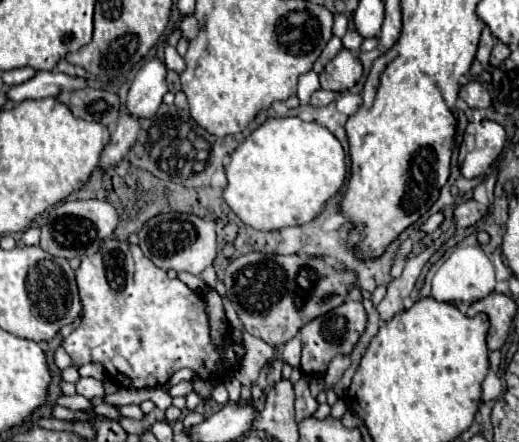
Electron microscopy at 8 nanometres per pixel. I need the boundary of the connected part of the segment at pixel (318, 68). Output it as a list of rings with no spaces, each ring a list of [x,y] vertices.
[[[332,36],[332,40],[326,44],[324,52],[320,54],[320,58],[316,60],[316,64],[314,64],[312,70],[314,70],[316,74],[320,74],[320,72],[324,70],[324,66],[326,66],[326,64],[328,64],[328,62],[330,62],[330,60],[340,52],[340,50],[342,50],[342,40],[340,40],[338,36]]]

